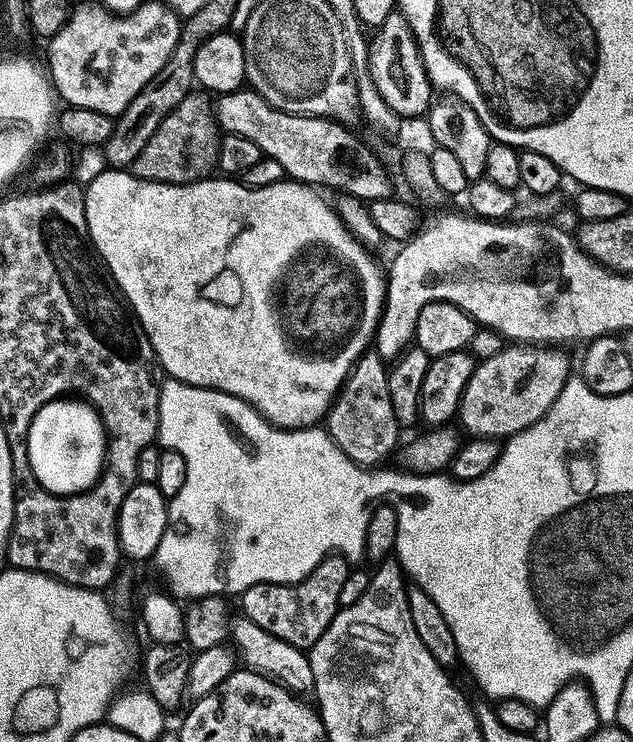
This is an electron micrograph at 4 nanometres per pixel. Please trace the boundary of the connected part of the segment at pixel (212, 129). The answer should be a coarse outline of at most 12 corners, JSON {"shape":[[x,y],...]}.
{"shape":[[204,94],[158,127],[130,171],[199,184],[217,171],[222,131]]}

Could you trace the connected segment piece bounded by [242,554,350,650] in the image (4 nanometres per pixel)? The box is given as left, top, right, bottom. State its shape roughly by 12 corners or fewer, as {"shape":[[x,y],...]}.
{"shape":[[349,561],[303,584],[254,586],[243,615],[310,650],[340,612]]}

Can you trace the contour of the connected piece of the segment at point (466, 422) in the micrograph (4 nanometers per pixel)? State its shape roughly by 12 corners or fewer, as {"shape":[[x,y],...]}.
{"shape":[[558,348],[483,361],[458,415],[475,439],[542,420],[572,378]]}

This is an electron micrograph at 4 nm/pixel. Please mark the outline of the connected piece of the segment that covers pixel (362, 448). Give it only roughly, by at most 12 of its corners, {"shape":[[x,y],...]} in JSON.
{"shape":[[379,355],[356,365],[326,417],[353,463],[376,470],[402,429]]}

